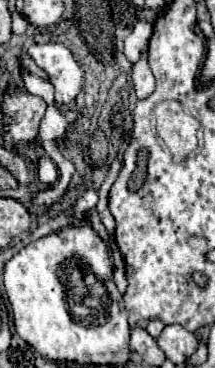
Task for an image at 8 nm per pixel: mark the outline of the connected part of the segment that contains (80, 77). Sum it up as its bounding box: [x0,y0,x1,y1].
[28,43,84,103]

